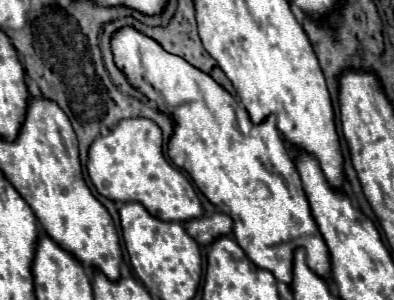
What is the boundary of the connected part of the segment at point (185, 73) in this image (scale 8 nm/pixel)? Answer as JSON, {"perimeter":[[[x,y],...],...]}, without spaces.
{"perimeter":[[[132,26],[116,30],[110,38],[116,66],[126,74],[128,82],[142,92],[148,100],[154,100],[174,120],[172,136],[168,140],[168,158],[190,174],[200,192],[224,214],[234,220],[234,238],[244,248],[246,256],[264,270],[270,270],[276,280],[290,284],[294,248],[302,246],[308,256],[308,266],[322,278],[330,278],[330,256],[320,236],[320,230],[312,218],[306,194],[302,190],[300,176],[290,158],[290,152],[276,128],[276,118],[268,116],[260,124],[254,124],[242,106],[242,102],[220,88],[212,76],[192,68],[182,56],[172,56],[154,38],[142,34]]]}

